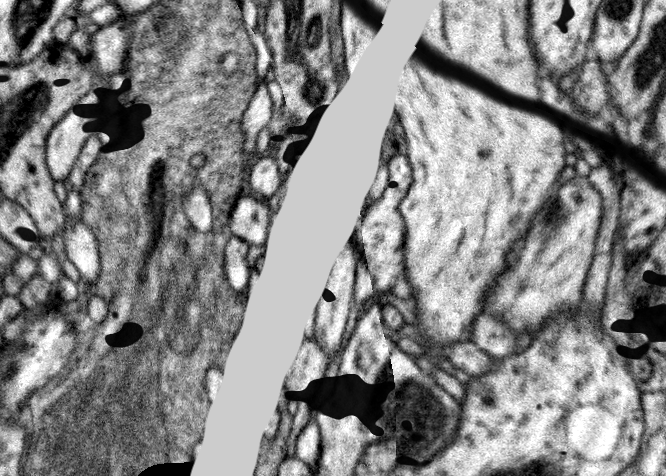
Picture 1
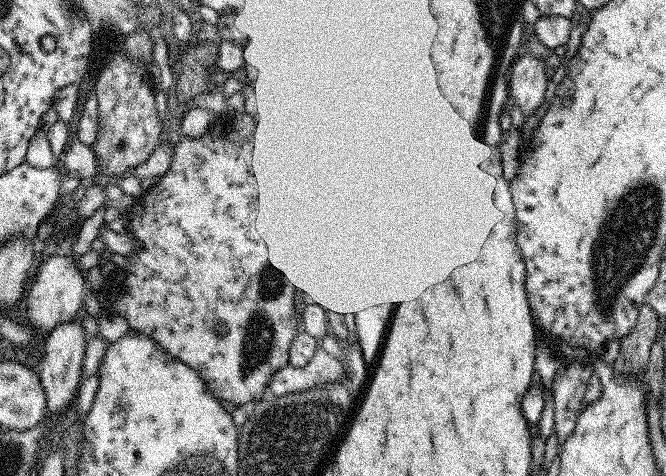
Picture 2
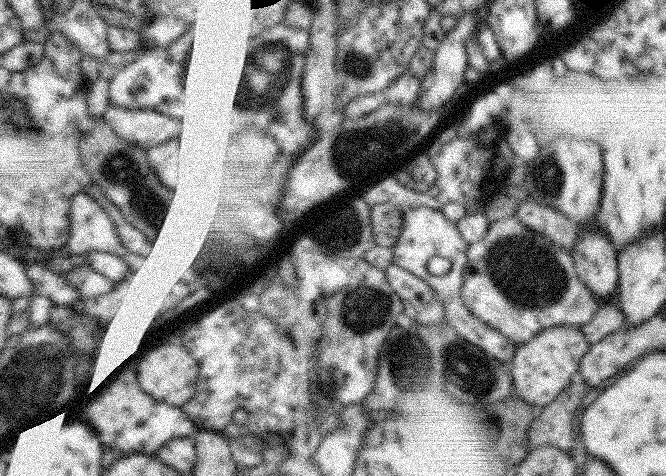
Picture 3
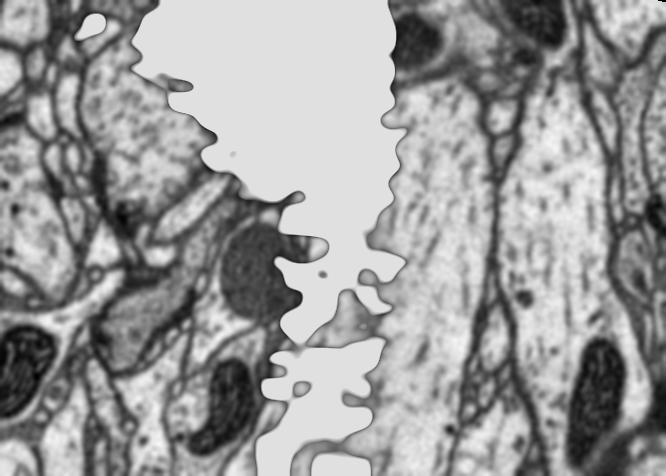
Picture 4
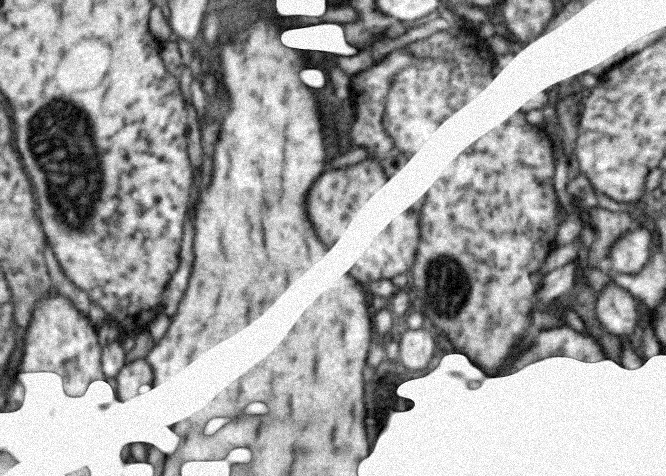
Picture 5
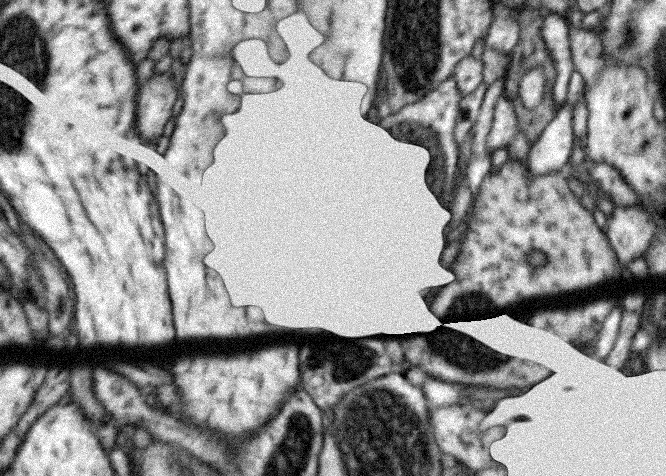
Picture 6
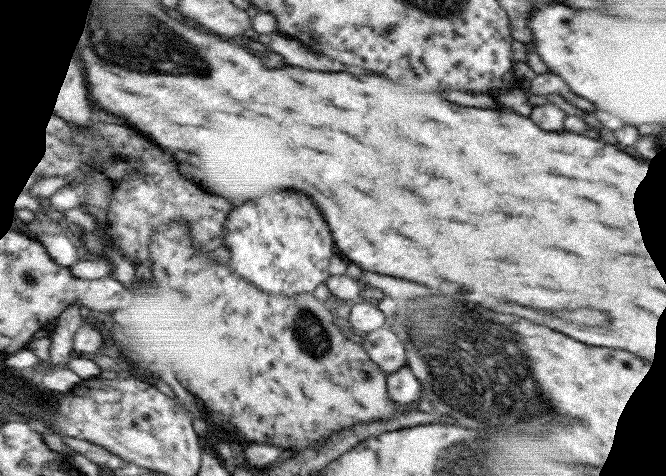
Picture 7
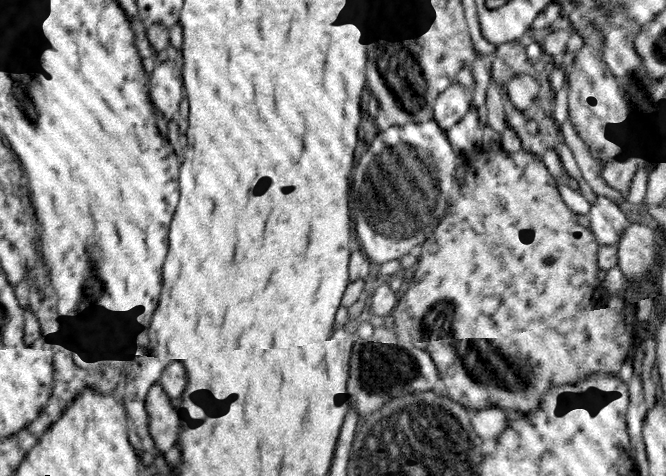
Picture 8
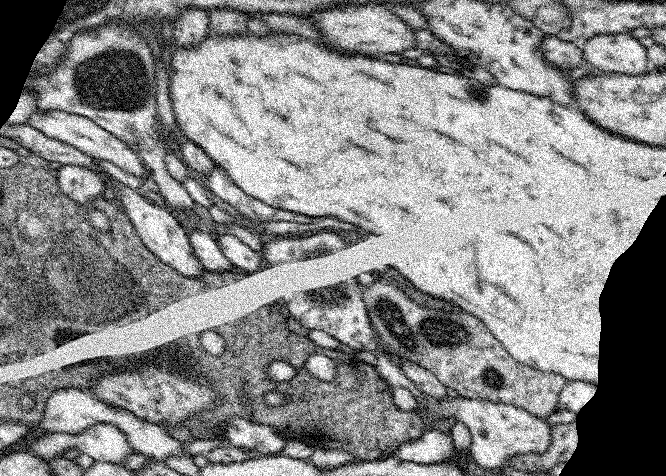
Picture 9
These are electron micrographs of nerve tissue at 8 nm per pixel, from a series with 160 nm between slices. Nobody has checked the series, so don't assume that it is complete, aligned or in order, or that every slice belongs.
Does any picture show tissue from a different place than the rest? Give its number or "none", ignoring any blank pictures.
3

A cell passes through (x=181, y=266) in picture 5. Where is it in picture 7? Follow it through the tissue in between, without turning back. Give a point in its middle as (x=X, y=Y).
(x=297, y=53)

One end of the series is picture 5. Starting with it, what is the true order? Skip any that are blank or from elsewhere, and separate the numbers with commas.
5, 7, 2, 8, 6, 4, 9, 1

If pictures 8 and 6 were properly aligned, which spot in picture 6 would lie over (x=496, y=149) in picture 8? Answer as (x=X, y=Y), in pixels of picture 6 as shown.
(x=500, y=126)

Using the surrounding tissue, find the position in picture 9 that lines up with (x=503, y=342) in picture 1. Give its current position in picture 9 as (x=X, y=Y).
(x=218, y=34)

